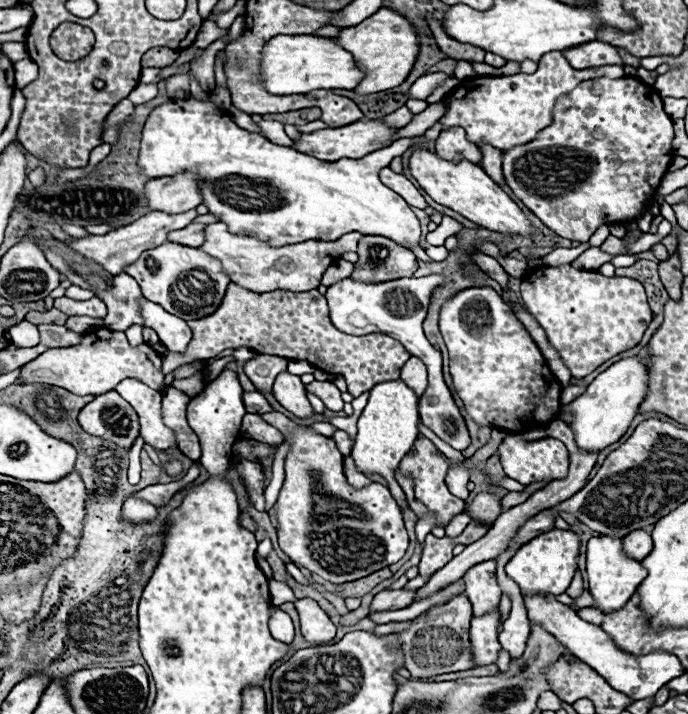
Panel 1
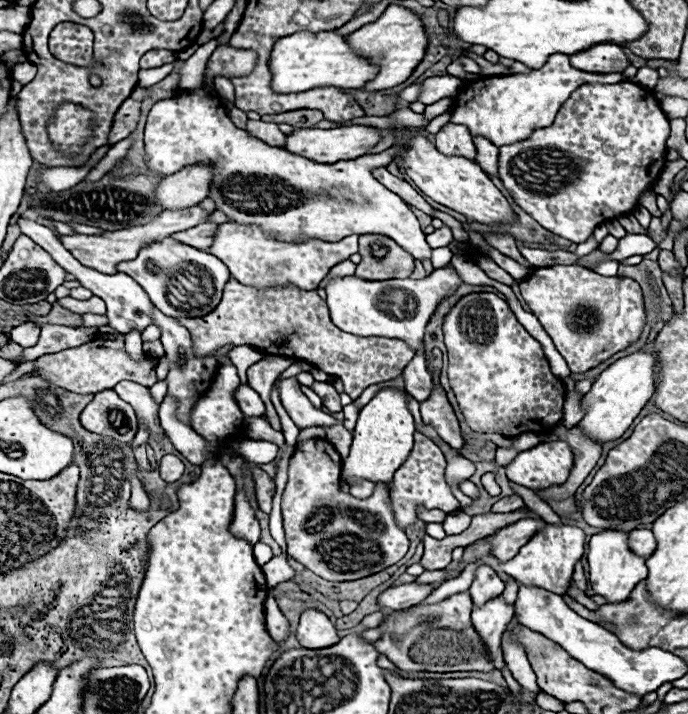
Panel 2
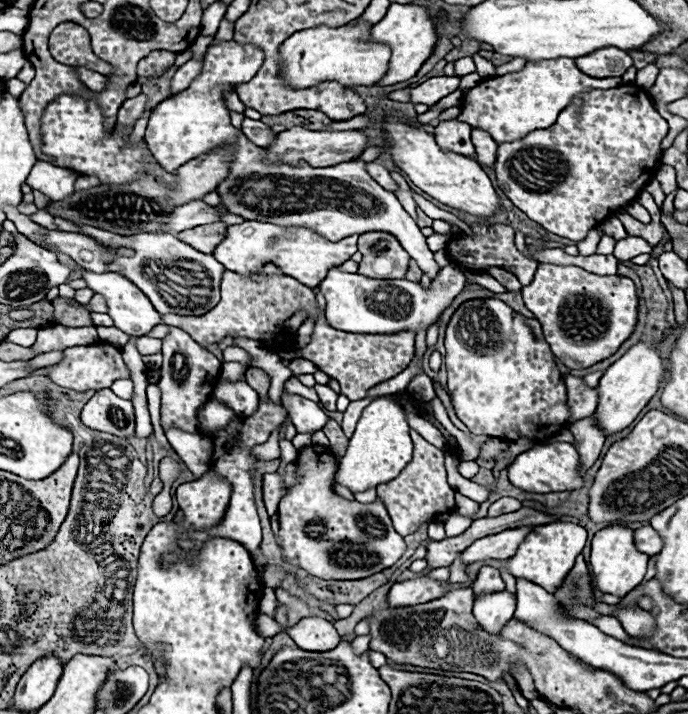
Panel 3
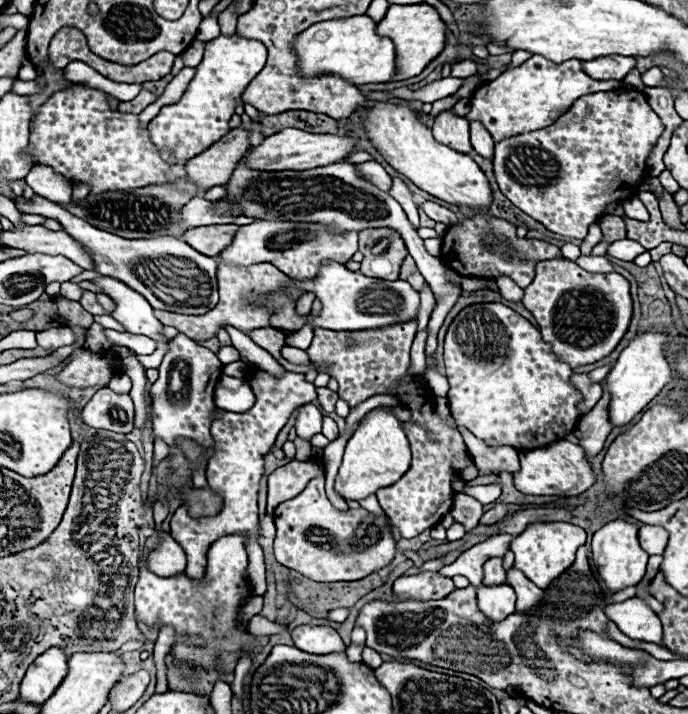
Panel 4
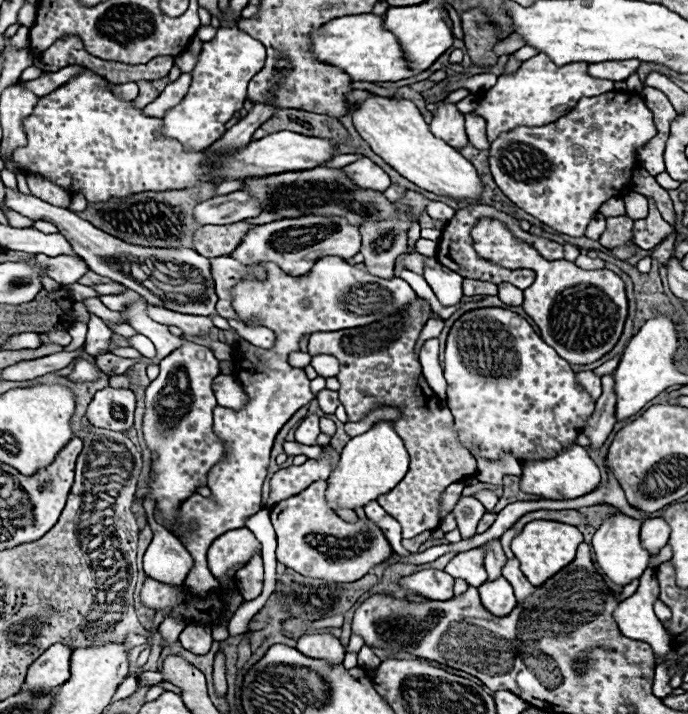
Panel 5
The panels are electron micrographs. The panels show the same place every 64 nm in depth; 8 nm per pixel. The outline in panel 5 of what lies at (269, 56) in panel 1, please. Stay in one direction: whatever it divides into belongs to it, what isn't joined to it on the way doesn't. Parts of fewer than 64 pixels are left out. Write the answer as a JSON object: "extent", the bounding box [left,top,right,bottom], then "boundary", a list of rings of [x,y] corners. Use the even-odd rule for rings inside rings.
{"extent":[312,14,414,82],"boundary":[[[354,14],[322,24],[312,34],[312,52],[320,62],[348,70],[356,82],[398,82],[414,74],[396,36],[384,28],[384,14]]]}

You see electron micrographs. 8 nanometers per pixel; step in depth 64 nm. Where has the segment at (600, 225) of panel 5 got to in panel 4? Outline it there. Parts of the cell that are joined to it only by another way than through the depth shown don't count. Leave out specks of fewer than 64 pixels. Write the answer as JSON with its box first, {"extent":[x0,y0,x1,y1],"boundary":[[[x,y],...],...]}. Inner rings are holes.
{"extent":[580,222,600,254],"boundary":[[[596,222],[596,224],[592,224],[592,226],[590,226],[588,236],[584,238],[584,244],[580,246],[582,254],[590,254],[590,250],[592,250],[598,242],[600,242],[600,222]]]}

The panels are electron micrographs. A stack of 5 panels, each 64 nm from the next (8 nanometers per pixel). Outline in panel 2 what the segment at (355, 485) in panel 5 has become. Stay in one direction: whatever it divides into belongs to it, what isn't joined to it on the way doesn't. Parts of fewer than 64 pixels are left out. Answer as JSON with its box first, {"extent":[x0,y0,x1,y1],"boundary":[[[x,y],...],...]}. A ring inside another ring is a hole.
{"extent":[342,390,414,484],"boundary":[[[382,390],[378,392],[362,410],[354,428],[354,440],[350,446],[348,458],[342,464],[342,480],[360,482],[370,480],[374,484],[392,482],[396,470],[408,460],[412,452],[412,434],[414,434],[414,418],[406,404],[408,392],[400,390]]]}

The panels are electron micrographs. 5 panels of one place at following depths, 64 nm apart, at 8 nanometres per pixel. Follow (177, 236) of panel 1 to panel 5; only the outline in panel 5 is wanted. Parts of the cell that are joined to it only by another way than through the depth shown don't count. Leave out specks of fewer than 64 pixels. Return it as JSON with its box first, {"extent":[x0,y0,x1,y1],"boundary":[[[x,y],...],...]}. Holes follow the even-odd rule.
{"extent":[194,222,254,258],"boundary":[[[234,222],[234,224],[206,224],[194,234],[194,248],[206,258],[216,258],[218,254],[230,254],[244,240],[246,232],[254,224]]]}

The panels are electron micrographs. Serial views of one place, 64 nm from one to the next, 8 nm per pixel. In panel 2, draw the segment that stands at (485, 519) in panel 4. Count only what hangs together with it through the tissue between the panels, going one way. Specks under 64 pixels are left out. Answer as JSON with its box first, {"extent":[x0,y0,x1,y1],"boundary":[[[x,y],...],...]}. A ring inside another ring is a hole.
{"extent":[492,496,524,512],"boundary":[[[506,496],[506,498],[500,498],[494,506],[492,506],[492,512],[510,512],[510,510],[518,510],[522,508],[524,502],[520,496]]]}

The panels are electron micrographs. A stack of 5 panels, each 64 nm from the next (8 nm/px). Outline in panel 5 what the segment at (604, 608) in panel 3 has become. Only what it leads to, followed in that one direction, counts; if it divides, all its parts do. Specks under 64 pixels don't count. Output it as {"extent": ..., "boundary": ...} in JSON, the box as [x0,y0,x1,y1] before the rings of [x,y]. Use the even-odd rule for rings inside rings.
{"extent":[614,570,672,666],"boundary":[[[646,570],[640,578],[640,586],[636,594],[622,600],[614,610],[614,618],[624,636],[642,640],[654,650],[654,666],[664,662],[664,656],[672,650],[670,634],[664,630],[660,620],[656,618],[652,606],[658,600],[658,582],[654,578],[654,570]]]}

